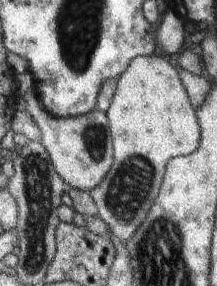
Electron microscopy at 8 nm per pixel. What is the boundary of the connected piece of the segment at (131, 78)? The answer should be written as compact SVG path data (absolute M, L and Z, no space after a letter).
M159 52L129 62L126 72L117 76L117 87L105 113L113 142L113 163L104 180L89 193L110 234L125 243L146 220L160 192L166 163L199 147L200 126L177 67Z

